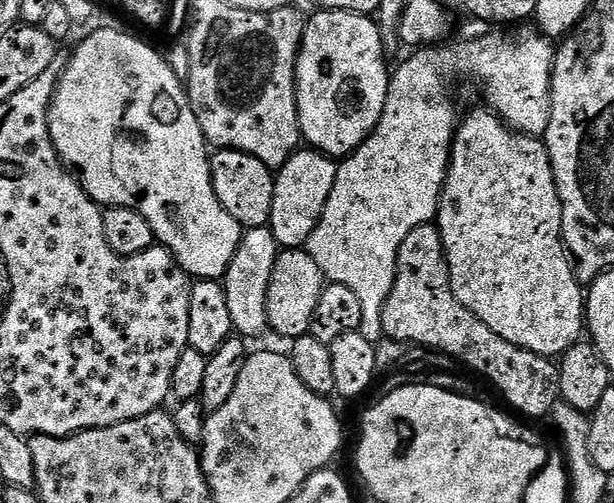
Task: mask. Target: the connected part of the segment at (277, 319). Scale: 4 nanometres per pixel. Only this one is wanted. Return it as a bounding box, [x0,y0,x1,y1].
[267,250,327,341]

